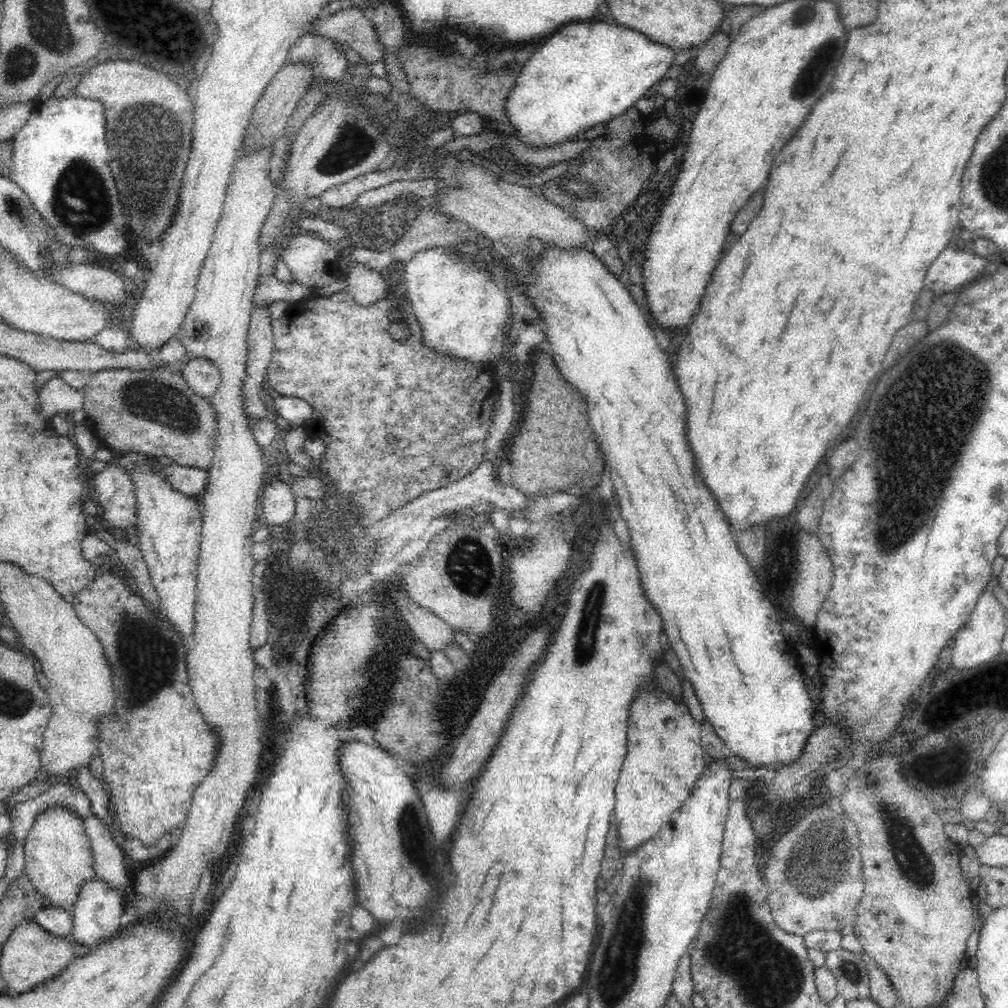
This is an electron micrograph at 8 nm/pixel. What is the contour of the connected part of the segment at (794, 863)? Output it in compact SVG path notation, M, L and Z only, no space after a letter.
M824 806L823 808L807 808L804 818L800 819L776 842L766 856L764 877L769 890L768 904L774 925L790 935L804 938L813 930L840 930L853 922L855 906L862 896L862 861L860 860L859 839L856 827L848 816L835 816Z

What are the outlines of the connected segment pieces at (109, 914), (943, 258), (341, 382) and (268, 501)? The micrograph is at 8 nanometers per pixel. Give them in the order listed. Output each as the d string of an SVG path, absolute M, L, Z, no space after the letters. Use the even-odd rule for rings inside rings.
M98 877L82 886L78 900L75 902L76 906L71 913L72 942L78 943L80 946L94 948L115 937L121 930L120 918L123 914L120 896L108 883Z
M950 245L930 265L925 287L940 294L955 293L976 276L991 269L990 259L984 260L969 249L960 251Z
M342 291L328 297L315 294L298 303L292 303L282 318L271 320L274 352L267 368L265 388L268 388L268 390L266 391L272 397L296 397L312 407L312 416L306 419L303 429L306 438L320 438L327 442L326 445L328 446L324 456L316 462L317 475L321 476L324 483L326 483L326 489L328 489L326 496L333 496L336 505L341 502L344 506L348 506L348 512L344 514L344 517L362 528L375 525L406 503L418 498L421 494L444 488L444 486L464 478L466 474L470 474L484 460L483 456L487 452L485 442L489 438L487 433L493 423L492 418L495 416L495 411L500 407L500 392L496 381L496 373L494 373L496 370L494 370L492 364L470 363L470 361L462 361L462 359L456 359L456 357L446 357L446 355L440 354L438 350L426 346L424 338L422 338L422 327L420 327L418 319L413 314L404 319L404 322L408 323L410 329L412 329L409 339L403 343L398 343L388 333L389 313L390 301L385 298L378 300L370 308L362 308L354 303L349 293Z
M279 479L272 480L272 484L265 486L261 498L261 507L265 522L276 526L276 524L287 523L296 508L296 499L290 491L290 485Z

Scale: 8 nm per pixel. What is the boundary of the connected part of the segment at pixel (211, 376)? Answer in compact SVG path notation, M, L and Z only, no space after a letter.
M194 357L181 368L181 375L198 396L208 400L212 398L221 383L218 367L204 357Z

